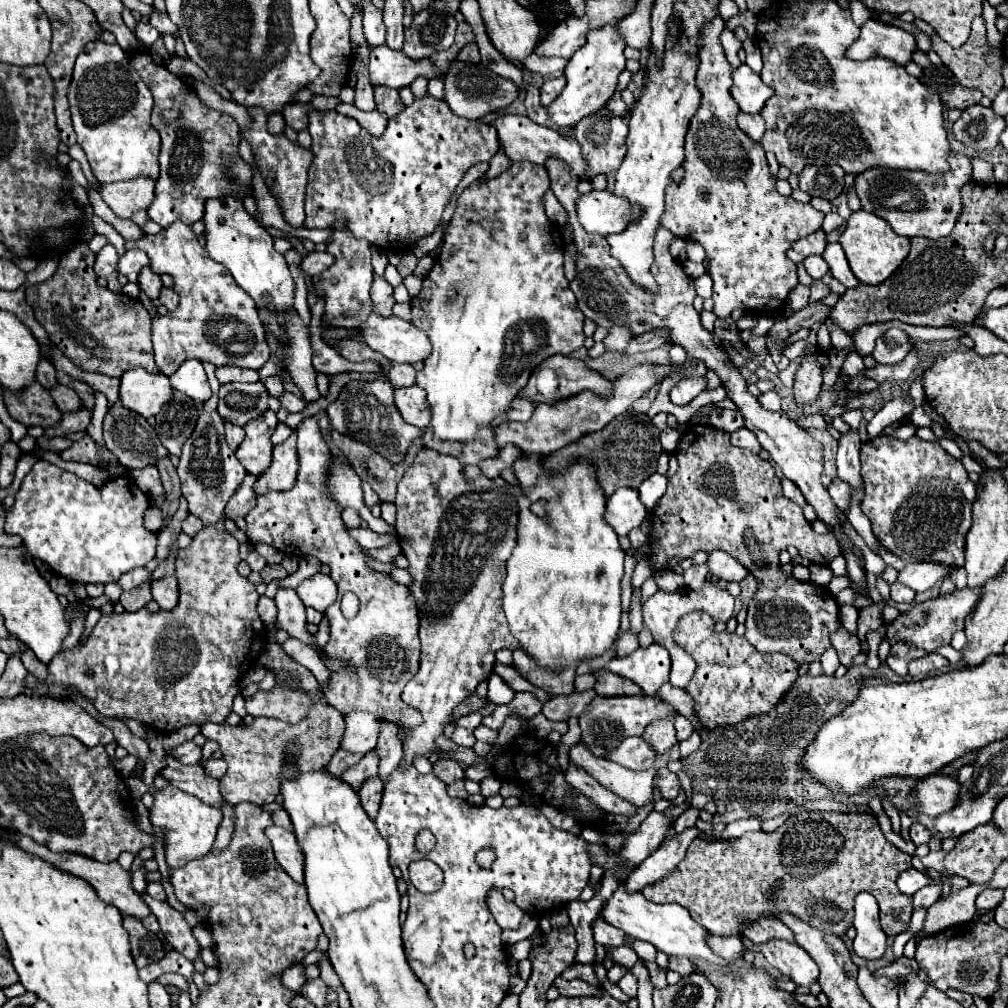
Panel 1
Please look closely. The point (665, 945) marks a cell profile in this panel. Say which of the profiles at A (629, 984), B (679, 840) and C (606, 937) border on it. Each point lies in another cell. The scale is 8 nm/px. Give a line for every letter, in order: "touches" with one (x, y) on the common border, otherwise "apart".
A: apart
B: touches (627, 889)
C: touches (615, 927)

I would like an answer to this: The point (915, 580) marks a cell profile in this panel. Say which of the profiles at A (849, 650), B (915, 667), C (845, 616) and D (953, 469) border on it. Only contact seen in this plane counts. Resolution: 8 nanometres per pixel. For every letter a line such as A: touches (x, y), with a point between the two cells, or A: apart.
A: apart
B: apart
C: apart
D: touches (931, 562)

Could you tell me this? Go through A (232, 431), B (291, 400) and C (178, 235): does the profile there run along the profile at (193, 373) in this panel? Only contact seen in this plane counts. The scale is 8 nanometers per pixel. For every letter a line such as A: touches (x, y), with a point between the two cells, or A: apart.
A: apart
B: apart
C: touches (185, 360)

